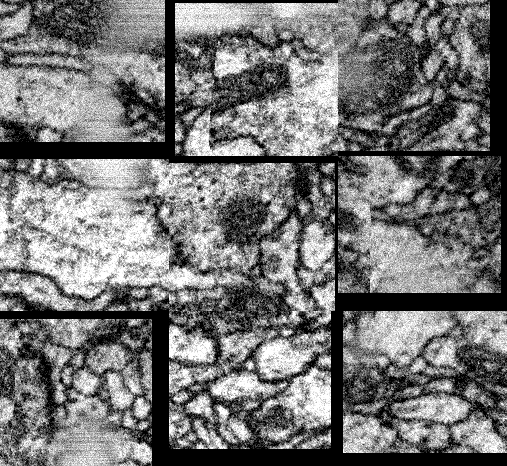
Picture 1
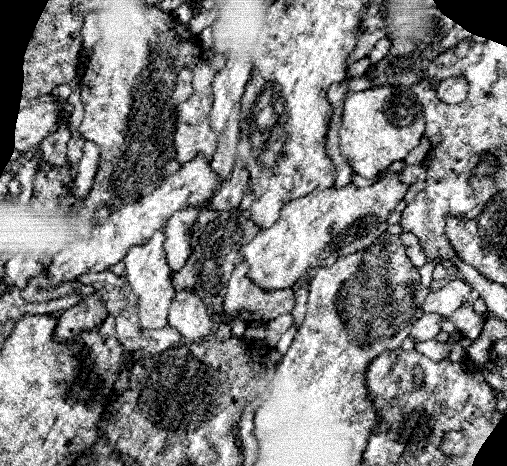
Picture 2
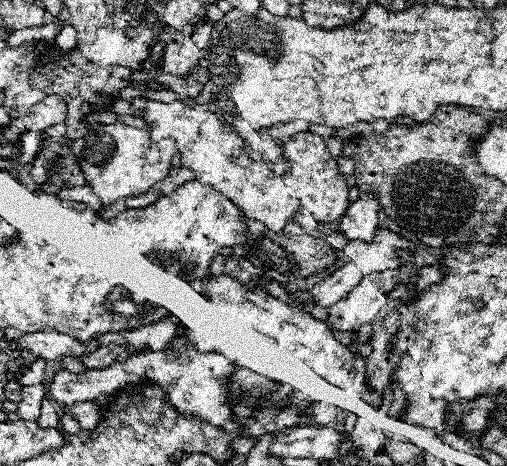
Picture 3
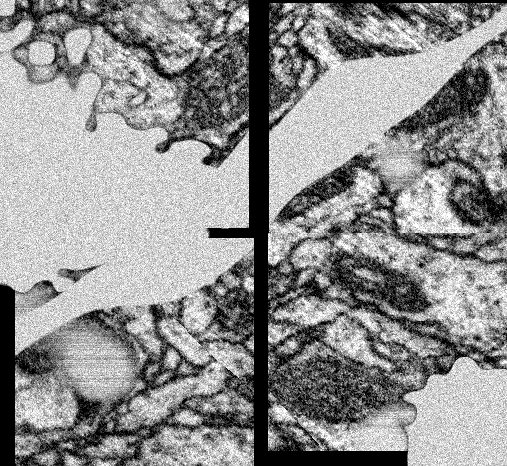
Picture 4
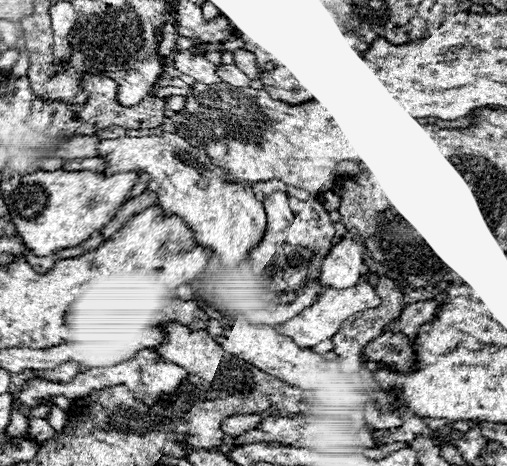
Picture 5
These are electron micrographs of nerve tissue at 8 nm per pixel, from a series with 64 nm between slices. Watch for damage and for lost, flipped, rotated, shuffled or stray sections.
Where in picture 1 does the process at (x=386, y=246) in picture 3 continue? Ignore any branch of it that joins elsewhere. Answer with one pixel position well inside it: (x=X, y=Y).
(x=362, y=441)

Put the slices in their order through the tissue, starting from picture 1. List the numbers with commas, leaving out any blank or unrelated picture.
1, 4, 2, 5, 3

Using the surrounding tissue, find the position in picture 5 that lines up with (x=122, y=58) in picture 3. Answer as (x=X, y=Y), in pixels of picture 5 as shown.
(x=67, y=97)

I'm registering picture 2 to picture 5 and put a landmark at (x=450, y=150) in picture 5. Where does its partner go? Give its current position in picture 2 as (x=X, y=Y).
(x=228, y=399)

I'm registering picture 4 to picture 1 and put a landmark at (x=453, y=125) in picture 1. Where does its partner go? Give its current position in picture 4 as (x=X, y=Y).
(x=344, y=193)

